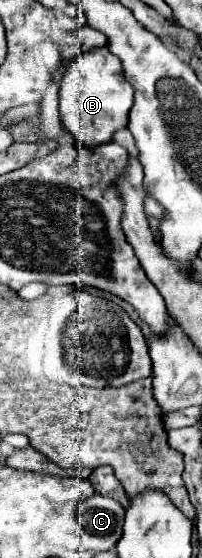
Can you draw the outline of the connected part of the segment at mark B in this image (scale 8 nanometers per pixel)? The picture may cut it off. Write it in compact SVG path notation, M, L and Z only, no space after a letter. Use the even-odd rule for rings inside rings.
M107 47L83 53L67 65L59 87L59 111L63 126L77 139L81 149L93 151L97 145L109 143L119 129L125 129L131 105L133 87L123 75L121 61L113 57Z

